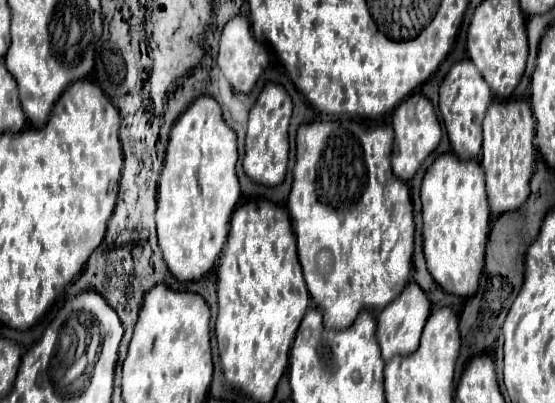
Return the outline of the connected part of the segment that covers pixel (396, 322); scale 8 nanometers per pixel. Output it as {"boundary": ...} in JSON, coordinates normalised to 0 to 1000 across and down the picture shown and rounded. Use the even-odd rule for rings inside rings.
{"boundary":[[[746,697],[732,707],[728,727],[721,727],[721,737],[714,737],[714,747],[706,747],[706,757],[699,757],[699,767],[685,772],[685,782],[681,782],[681,846],[685,846],[685,866],[688,866],[688,891],[695,901],[706,896],[714,881],[732,886],[753,866],[757,826],[760,826],[760,811],[764,811],[775,772],[778,772],[778,757],[775,757],[771,737]]]}

